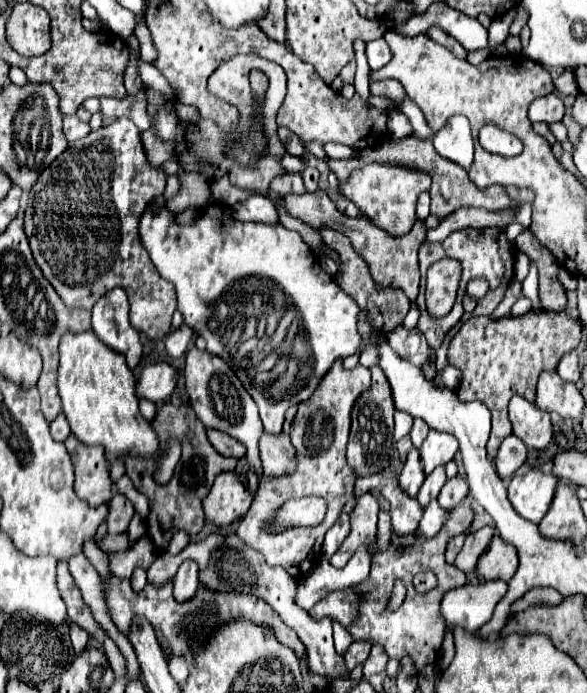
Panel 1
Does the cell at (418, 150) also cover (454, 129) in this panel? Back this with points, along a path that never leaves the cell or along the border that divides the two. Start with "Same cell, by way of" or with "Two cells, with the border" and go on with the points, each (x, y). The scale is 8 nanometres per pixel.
Two cells, with the border (432, 140), (436, 151), (442, 157), (454, 161), (454, 163), (468, 170)

